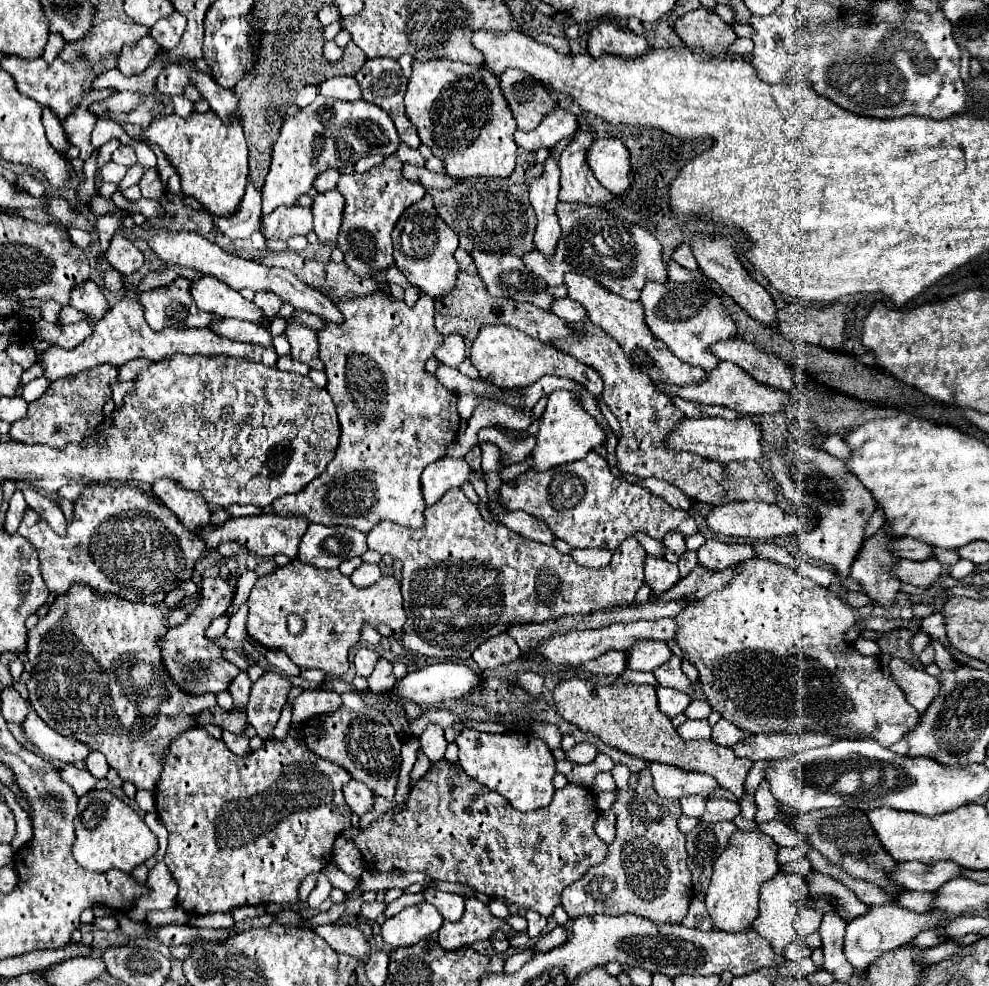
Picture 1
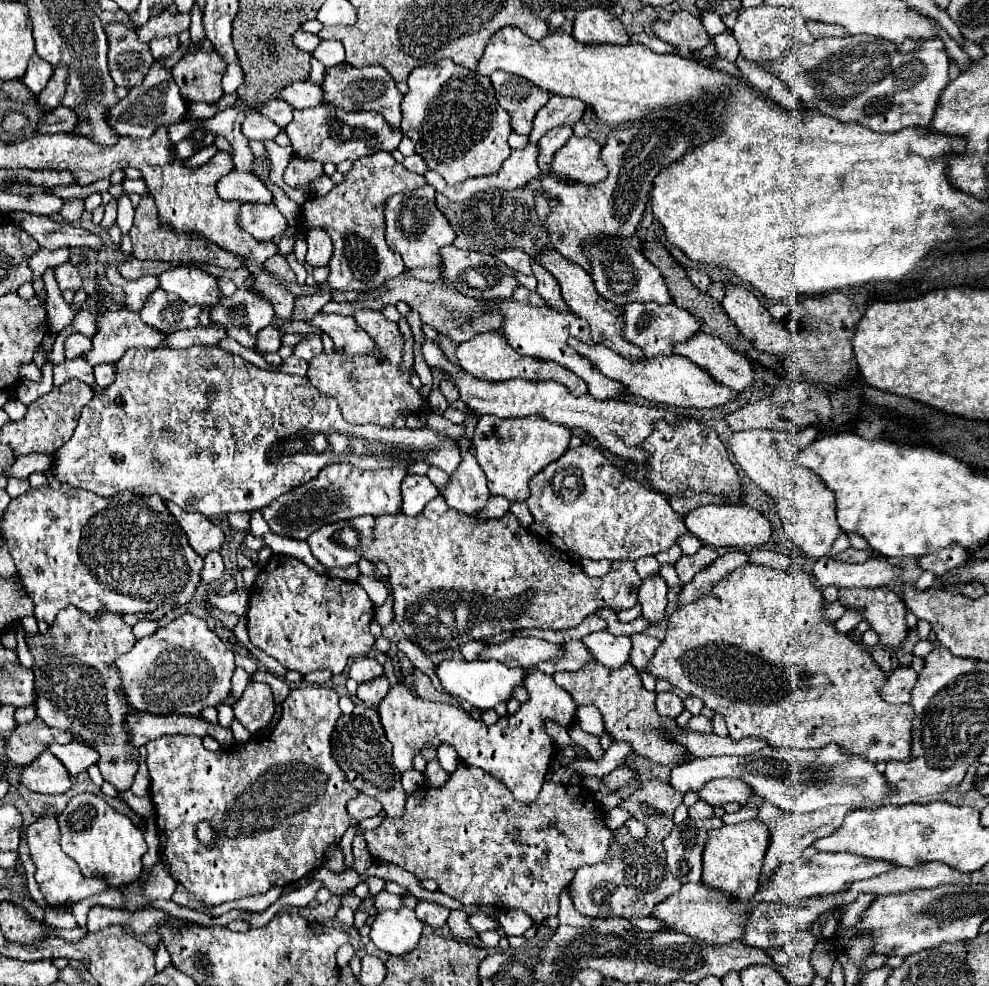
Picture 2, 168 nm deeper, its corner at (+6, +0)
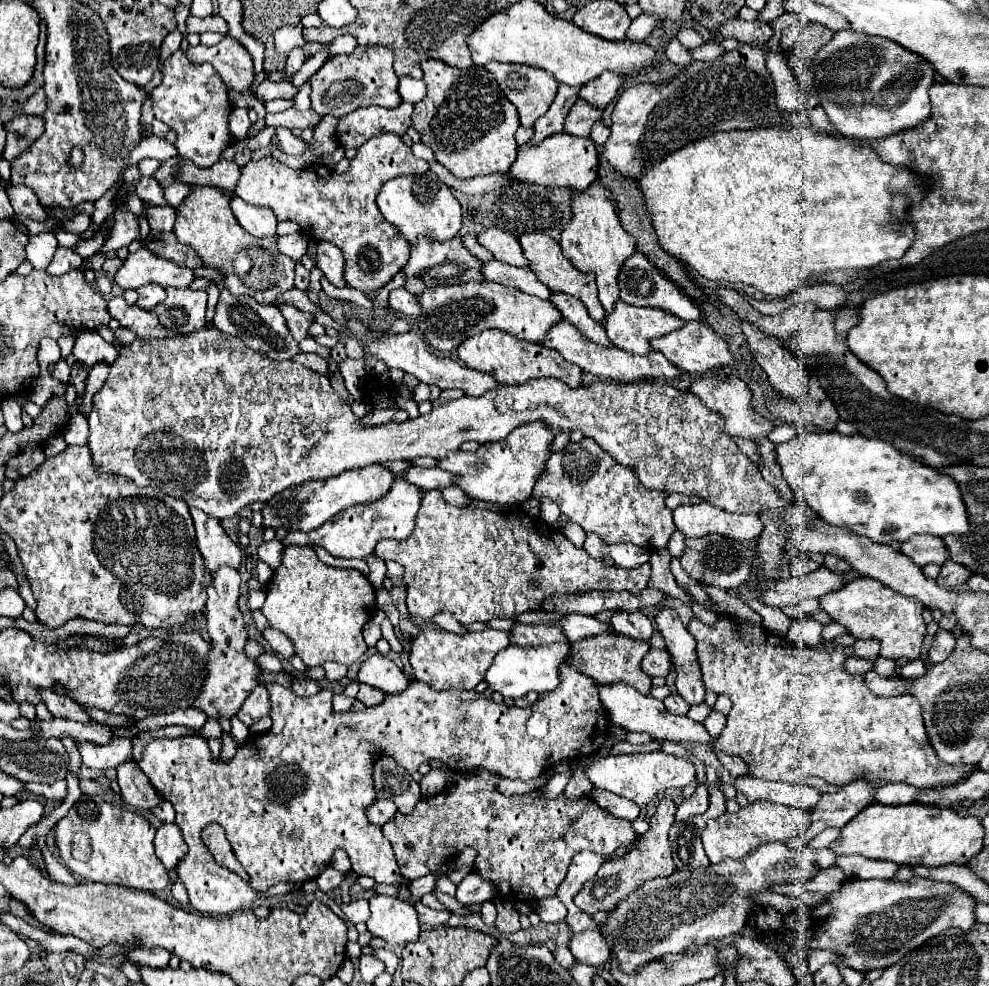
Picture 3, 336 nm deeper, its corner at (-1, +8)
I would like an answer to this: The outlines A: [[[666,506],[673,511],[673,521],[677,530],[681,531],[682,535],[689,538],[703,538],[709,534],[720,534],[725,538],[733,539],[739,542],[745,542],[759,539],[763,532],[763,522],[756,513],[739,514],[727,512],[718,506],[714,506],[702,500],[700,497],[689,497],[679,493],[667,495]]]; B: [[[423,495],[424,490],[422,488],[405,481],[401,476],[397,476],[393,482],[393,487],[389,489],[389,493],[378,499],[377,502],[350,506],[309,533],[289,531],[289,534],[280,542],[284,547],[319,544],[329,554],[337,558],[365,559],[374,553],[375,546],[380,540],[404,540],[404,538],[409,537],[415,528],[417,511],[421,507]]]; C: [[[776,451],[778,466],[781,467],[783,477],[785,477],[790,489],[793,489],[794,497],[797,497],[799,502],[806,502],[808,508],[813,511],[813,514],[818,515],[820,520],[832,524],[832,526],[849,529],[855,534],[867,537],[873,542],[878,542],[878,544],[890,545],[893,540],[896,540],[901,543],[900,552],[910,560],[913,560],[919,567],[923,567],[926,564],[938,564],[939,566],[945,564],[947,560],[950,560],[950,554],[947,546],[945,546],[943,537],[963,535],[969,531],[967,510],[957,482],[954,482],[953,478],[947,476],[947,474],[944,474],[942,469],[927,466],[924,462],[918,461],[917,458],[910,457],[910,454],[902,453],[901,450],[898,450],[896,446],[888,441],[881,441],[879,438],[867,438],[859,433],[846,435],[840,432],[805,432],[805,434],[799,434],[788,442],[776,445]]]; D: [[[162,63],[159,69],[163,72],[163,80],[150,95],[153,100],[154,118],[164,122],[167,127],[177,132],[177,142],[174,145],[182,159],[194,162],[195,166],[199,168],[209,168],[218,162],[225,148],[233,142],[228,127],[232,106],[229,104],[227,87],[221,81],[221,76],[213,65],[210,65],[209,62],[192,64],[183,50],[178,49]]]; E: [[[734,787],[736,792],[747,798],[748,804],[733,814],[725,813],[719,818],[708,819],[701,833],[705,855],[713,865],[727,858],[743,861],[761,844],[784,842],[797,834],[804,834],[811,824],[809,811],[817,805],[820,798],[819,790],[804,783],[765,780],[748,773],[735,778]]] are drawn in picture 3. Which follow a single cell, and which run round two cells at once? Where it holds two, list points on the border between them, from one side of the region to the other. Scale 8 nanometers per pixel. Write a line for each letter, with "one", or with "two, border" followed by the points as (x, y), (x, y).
A: two, border (702, 500), (692, 504), (681, 504), (672, 510)
B: one
C: two, border (942, 537), (929, 533), (918, 533), (901, 543)
D: one
E: two, border (748, 803), (757, 800), (767, 800), (808, 811)

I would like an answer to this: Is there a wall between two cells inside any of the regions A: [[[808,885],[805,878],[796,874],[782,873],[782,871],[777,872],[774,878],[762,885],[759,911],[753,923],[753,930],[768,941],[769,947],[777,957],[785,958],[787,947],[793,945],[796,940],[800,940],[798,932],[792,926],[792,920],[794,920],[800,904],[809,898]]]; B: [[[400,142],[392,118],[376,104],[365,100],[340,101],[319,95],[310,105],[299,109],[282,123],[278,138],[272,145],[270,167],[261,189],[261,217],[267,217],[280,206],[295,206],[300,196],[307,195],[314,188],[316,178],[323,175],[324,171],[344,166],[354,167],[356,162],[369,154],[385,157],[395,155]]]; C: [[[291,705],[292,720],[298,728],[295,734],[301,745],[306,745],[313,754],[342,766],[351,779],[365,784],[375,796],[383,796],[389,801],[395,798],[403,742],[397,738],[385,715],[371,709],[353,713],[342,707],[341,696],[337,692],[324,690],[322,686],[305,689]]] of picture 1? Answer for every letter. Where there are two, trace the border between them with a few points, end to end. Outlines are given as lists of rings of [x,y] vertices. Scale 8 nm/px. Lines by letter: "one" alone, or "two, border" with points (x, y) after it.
A: one
B: one
C: two, border (341, 707), (318, 714), (296, 724)

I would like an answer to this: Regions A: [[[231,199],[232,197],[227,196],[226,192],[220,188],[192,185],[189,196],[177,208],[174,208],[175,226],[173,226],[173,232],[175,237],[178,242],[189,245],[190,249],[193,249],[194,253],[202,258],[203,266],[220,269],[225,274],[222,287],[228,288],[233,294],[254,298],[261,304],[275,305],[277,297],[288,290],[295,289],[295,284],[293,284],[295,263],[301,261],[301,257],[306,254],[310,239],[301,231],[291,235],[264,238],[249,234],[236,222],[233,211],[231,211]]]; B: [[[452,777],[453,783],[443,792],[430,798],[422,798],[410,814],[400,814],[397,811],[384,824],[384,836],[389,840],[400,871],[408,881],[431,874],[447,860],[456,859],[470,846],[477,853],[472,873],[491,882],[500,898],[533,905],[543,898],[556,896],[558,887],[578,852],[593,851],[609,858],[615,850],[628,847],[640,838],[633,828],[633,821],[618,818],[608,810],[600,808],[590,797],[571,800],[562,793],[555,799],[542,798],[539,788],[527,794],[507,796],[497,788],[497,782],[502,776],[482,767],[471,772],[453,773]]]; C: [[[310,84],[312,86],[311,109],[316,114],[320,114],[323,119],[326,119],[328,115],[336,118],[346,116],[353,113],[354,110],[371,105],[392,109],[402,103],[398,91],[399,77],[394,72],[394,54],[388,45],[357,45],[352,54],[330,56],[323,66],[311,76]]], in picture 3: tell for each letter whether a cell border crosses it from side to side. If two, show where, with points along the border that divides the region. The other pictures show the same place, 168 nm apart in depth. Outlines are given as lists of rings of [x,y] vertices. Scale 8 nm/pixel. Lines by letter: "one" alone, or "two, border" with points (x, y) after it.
A: two, border (278, 237), (276, 239), (278, 249), (295, 261)
B: one
C: one

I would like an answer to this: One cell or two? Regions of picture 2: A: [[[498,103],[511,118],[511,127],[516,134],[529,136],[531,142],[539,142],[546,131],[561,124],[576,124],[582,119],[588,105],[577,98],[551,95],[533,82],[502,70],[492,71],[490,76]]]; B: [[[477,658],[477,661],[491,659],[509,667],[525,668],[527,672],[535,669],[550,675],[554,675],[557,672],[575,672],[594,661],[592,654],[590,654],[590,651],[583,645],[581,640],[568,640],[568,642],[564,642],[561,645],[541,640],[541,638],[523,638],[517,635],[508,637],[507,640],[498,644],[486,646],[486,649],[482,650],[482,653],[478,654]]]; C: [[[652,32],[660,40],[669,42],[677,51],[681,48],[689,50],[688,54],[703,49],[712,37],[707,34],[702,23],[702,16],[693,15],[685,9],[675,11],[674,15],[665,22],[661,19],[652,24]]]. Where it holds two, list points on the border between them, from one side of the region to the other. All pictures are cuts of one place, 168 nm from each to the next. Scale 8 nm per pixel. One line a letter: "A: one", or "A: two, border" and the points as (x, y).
A: two, border (551, 95), (534, 116), (529, 135)
B: two, border (561, 645), (562, 652), (558, 657), (549, 661), (540, 661), (535, 668)
C: one

